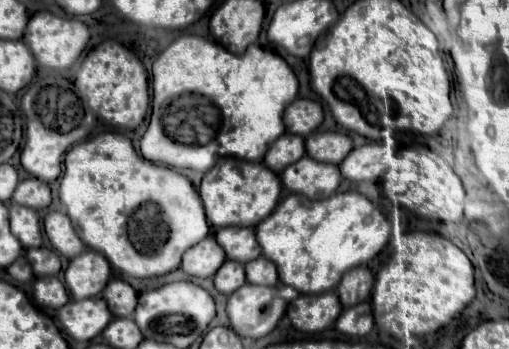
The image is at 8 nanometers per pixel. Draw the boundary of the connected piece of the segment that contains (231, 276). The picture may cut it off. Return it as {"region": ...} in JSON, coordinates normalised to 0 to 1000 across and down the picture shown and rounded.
{"region":[[[438,751],[438,762],[422,785],[422,825],[438,842],[462,837],[470,819],[481,814],[481,768],[473,751]]]}

